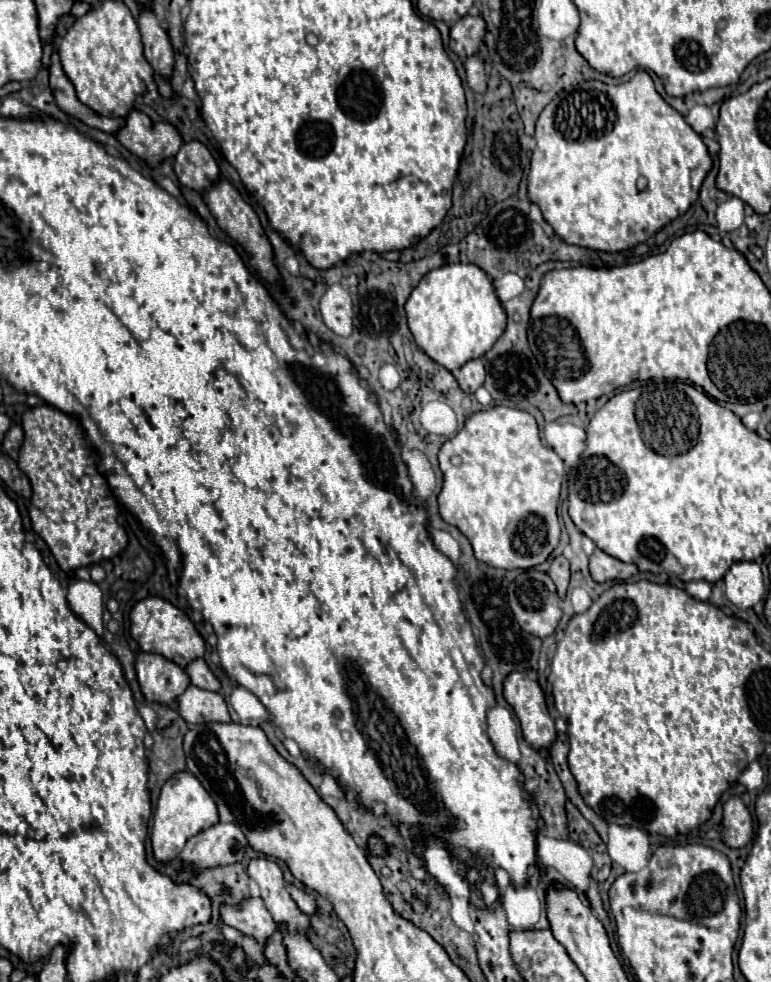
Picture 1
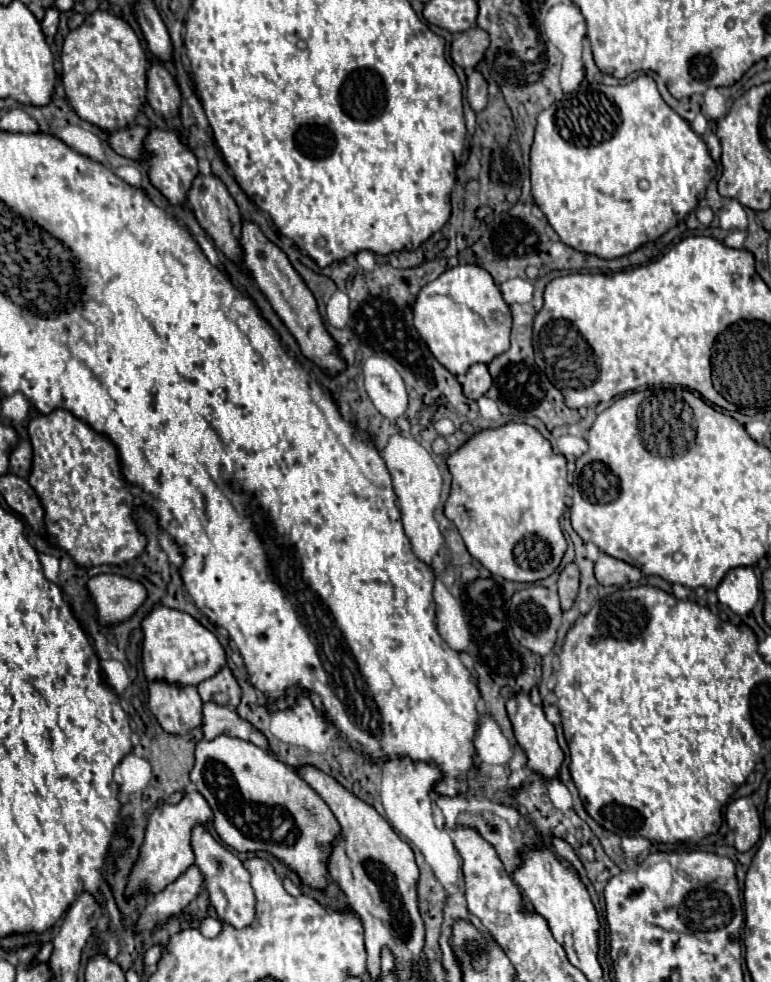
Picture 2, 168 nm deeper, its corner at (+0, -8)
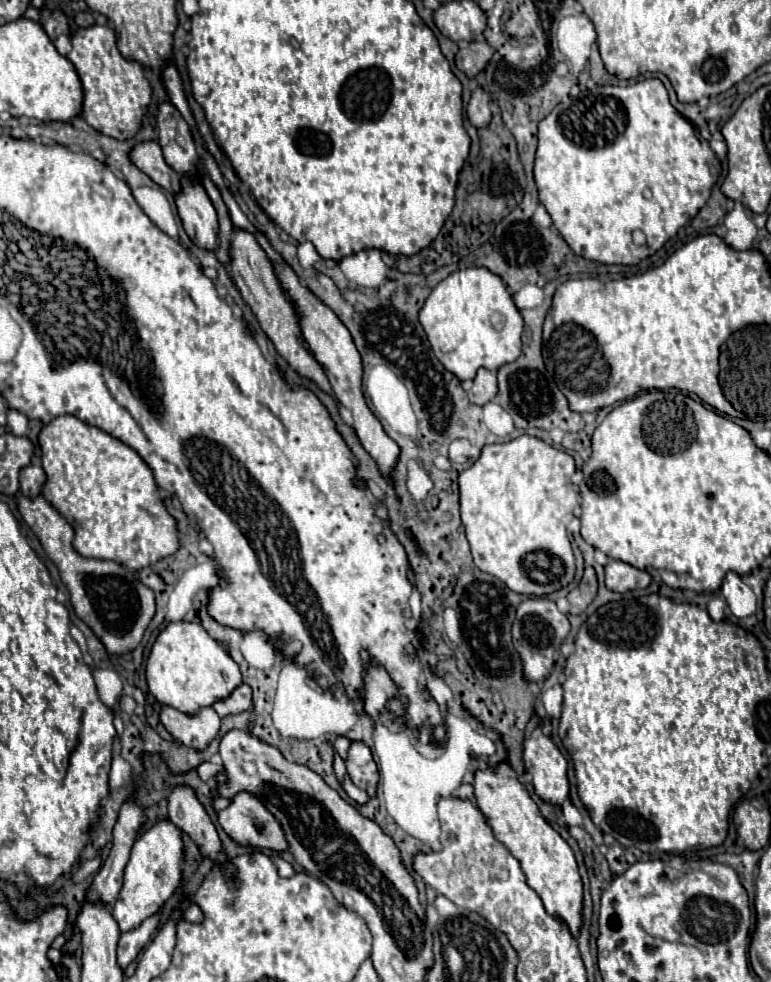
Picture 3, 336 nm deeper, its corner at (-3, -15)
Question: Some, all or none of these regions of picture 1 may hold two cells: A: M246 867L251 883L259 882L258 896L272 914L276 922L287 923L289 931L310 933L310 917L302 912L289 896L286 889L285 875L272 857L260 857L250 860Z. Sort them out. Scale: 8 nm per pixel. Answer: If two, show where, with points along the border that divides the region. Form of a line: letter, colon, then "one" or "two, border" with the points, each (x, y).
A: one

